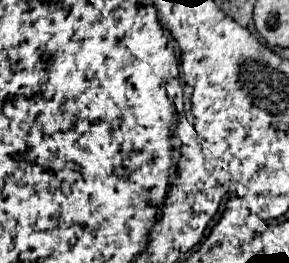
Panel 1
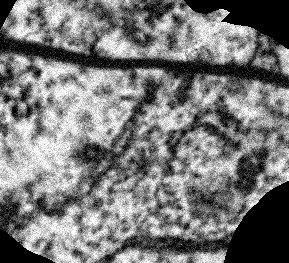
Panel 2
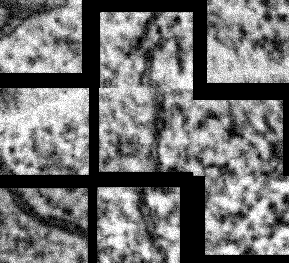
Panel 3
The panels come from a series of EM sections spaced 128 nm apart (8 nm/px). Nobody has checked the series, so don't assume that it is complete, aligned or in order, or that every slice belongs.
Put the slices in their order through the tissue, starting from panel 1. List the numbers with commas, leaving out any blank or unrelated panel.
1, 3, 2

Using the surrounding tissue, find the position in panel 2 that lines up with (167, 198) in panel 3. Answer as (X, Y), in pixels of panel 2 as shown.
(92, 161)

